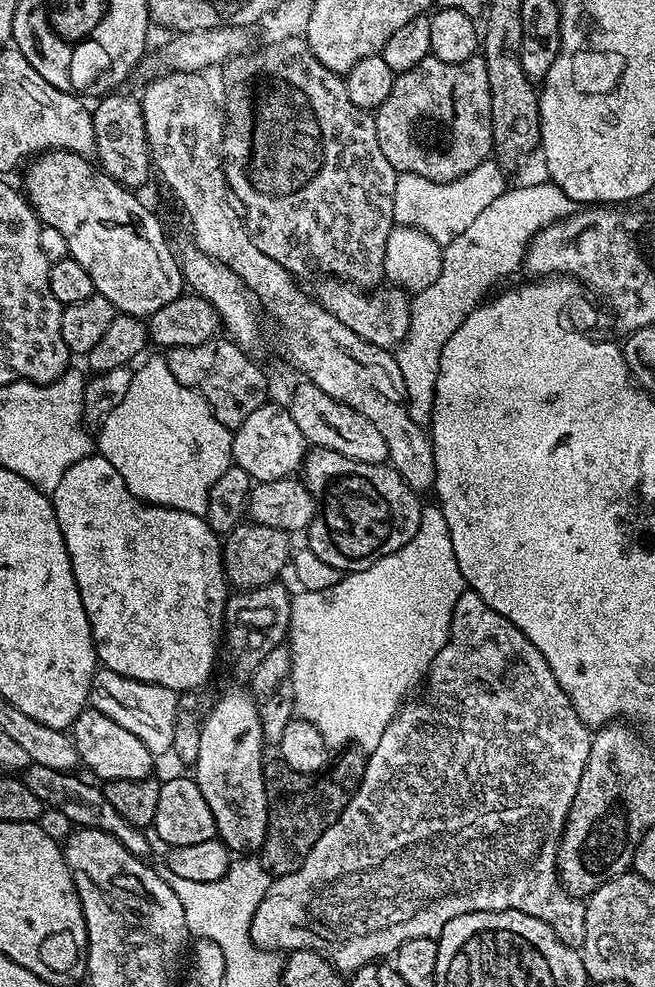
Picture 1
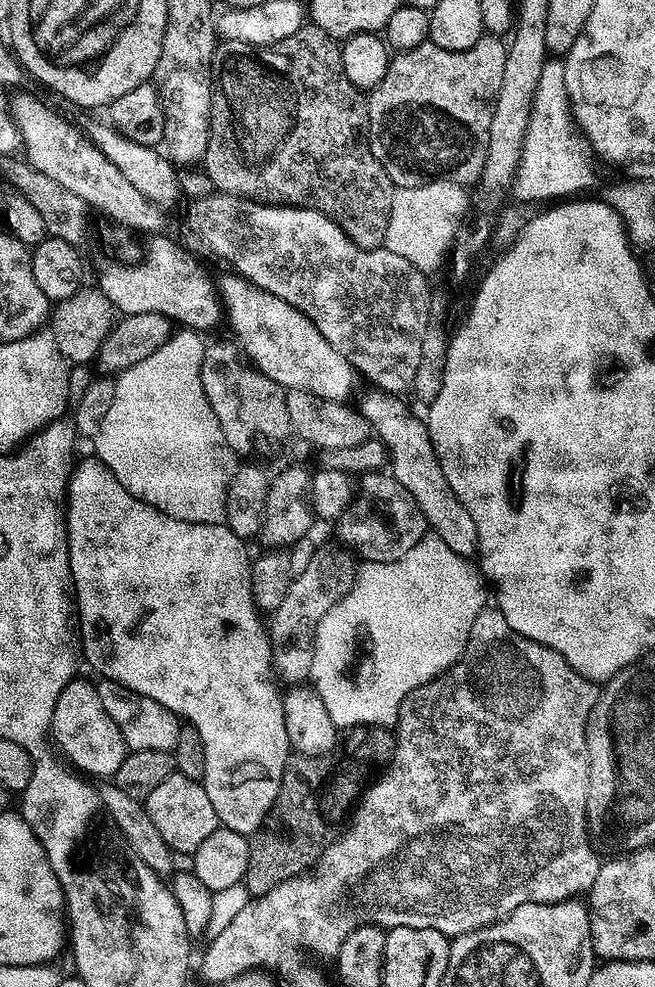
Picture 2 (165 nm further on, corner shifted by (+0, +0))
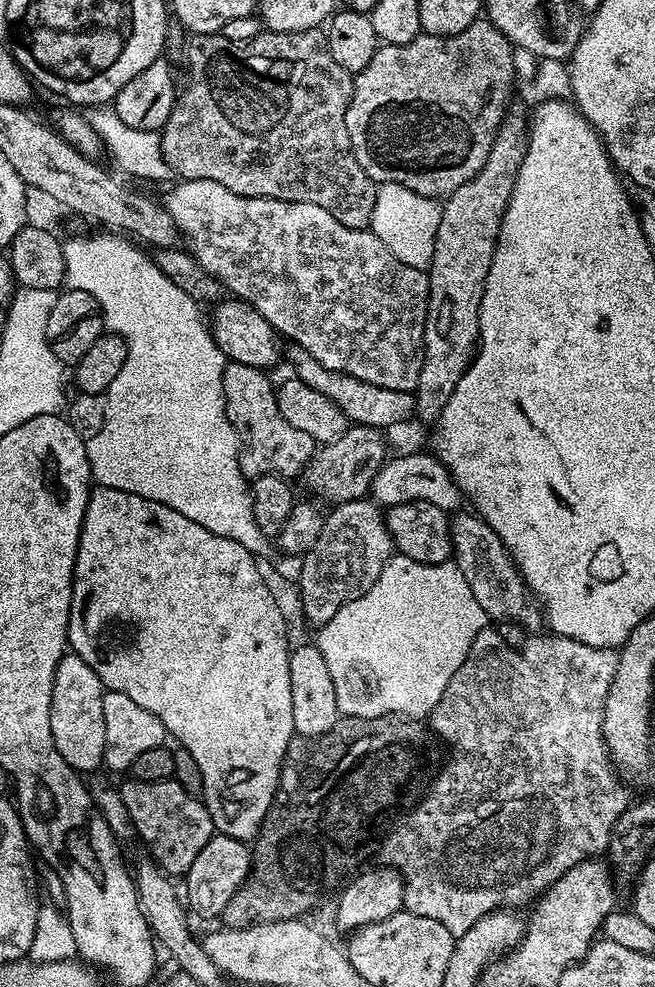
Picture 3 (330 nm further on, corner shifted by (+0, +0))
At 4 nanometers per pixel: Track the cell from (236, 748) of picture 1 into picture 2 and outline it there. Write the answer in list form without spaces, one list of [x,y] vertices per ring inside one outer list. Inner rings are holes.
[[[98,458],[92,460],[75,461],[71,476],[68,477],[68,495],[66,497],[66,519],[68,521],[68,557],[70,558],[70,570],[72,571],[72,587],[74,589],[74,608],[78,613],[78,644],[82,649],[82,656],[88,659],[88,664],[96,672],[101,672],[99,675],[106,680],[112,680],[116,684],[121,684],[123,688],[128,688],[132,692],[142,694],[146,698],[154,698],[154,702],[158,702],[162,706],[166,706],[170,711],[175,712],[177,717],[183,718],[189,725],[197,728],[198,734],[202,738],[202,746],[205,747],[205,772],[202,779],[206,794],[210,794],[210,802],[214,805],[214,810],[218,814],[221,825],[229,828],[232,831],[240,832],[245,837],[251,837],[253,832],[260,829],[260,824],[266,818],[266,814],[270,810],[270,806],[274,802],[274,798],[278,794],[278,786],[282,782],[282,774],[284,767],[290,759],[290,749],[288,747],[288,739],[286,738],[286,718],[284,717],[284,701],[281,693],[276,693],[277,685],[273,683],[274,673],[272,671],[272,643],[268,641],[265,621],[262,619],[261,613],[256,607],[251,590],[251,568],[253,561],[248,558],[249,545],[241,540],[238,534],[234,534],[229,530],[228,525],[223,524],[199,524],[198,522],[186,522],[178,518],[170,518],[170,514],[162,514],[162,510],[158,510],[154,506],[150,506],[146,502],[136,500],[126,490],[126,486],[122,486],[122,482],[118,482],[118,478],[114,478],[114,474],[106,467]]]

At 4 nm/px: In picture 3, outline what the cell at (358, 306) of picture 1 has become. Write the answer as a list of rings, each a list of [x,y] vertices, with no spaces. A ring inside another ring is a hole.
[[[181,179],[179,183],[169,190],[168,197],[163,198],[162,204],[168,209],[170,218],[174,218],[187,251],[191,252],[192,257],[207,272],[218,277],[220,283],[233,297],[245,300],[247,304],[254,306],[254,310],[258,310],[258,314],[262,314],[262,318],[266,318],[266,322],[270,322],[270,326],[275,328],[281,337],[289,336],[297,343],[296,346],[301,351],[308,352],[326,370],[353,376],[362,382],[385,387],[386,390],[415,393],[424,357],[424,327],[428,309],[427,271],[414,266],[406,266],[406,262],[398,262],[398,258],[394,258],[394,254],[390,254],[390,250],[371,230],[346,226],[342,222],[338,222],[338,218],[334,218],[334,214],[322,210],[322,206],[314,206],[310,202],[290,202],[289,200],[234,194],[234,190],[226,190],[226,186],[209,180]]]

